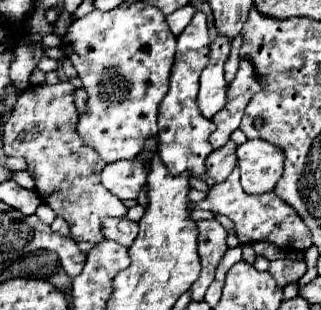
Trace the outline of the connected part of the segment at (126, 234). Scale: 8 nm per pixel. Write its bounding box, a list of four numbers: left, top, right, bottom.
[103,218,139,248]

